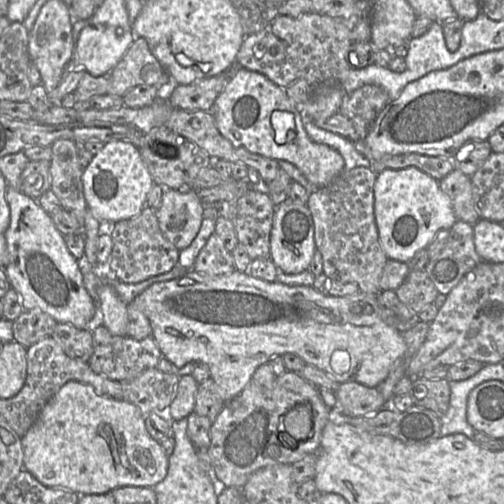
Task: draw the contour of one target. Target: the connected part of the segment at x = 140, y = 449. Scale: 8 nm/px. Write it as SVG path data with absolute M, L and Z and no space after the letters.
M68 381L21 438L23 468L46 487L69 489L80 496L126 486L153 488L166 477L169 456L148 433L145 419L135 404L99 395L89 384Z

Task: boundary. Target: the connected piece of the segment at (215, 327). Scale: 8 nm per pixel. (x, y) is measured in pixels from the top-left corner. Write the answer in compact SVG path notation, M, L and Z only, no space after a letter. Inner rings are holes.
M192 269L186 273L186 277L188 279L183 277L153 283L139 293L131 303L134 303L135 306L149 319L152 328L151 336L155 339L158 347L160 348L162 356L175 367L175 370L183 367L189 362L201 362L206 364L210 370L210 378L217 384L225 403L236 397L243 390L243 388L252 379L254 372L260 365L268 363L273 358L283 356L287 353L294 353L298 355L303 359L305 364L313 365L318 369L325 371L340 384L346 382L357 382L368 387L377 387L381 382L383 382L389 375L390 370L396 361L398 361L406 353L407 345L403 334L387 324L381 316L377 294L358 291L347 296L326 295L316 290L313 286L291 286L278 281L269 282L252 277L247 272L240 272L237 269L230 274L218 277L210 277Z

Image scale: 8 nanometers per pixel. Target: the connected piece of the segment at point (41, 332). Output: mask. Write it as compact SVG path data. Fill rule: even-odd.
M23 310L13 321L14 341L29 348L38 341L52 335L57 321L38 310Z

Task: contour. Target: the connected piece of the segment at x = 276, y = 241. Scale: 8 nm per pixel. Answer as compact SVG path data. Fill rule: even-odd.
M287 199L276 206L270 234L270 254L277 268L287 274L307 270L315 251L314 222L307 204Z

